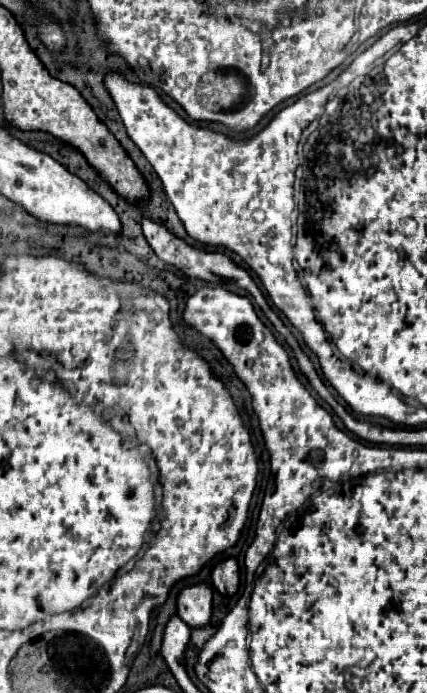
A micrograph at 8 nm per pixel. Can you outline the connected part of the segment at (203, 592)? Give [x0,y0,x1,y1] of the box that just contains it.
[178,584,212,628]

